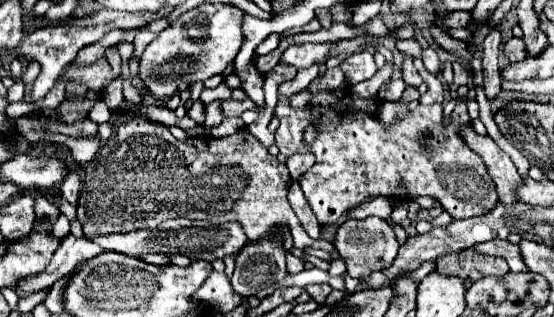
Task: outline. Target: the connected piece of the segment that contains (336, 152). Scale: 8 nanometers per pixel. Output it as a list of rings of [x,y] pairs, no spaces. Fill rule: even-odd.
[[[340,67],[316,77],[306,91],[310,93],[310,101],[297,111],[291,108],[290,97],[278,97],[274,110],[280,120],[276,147],[280,153],[308,151],[316,157],[312,169],[298,177],[298,185],[320,225],[340,223],[352,207],[364,203],[368,197],[380,195],[390,199],[412,195],[436,197],[454,219],[484,215],[498,203],[498,193],[486,175],[482,159],[478,159],[458,135],[458,127],[470,123],[466,103],[456,105],[452,125],[446,129],[442,127],[442,105],[418,105],[414,111],[398,109],[394,125],[386,127],[378,119],[381,103],[378,95],[358,97],[350,93],[350,85]],[[336,91],[344,91],[344,97],[338,97]],[[306,123],[318,127],[318,135],[312,143],[304,141]],[[426,127],[432,131],[432,139],[426,139],[428,149],[418,143]]]

